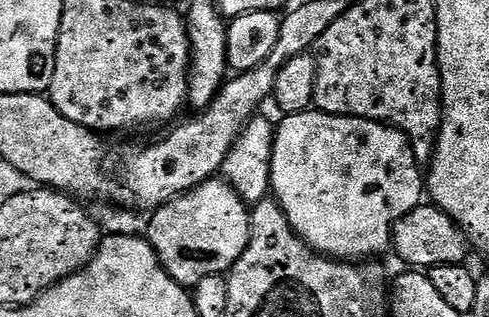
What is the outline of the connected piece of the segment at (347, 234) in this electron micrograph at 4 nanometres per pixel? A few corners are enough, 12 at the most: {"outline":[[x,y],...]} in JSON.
{"outline":[[288,114],[270,189],[311,250],[374,260],[424,202],[404,131]]}

